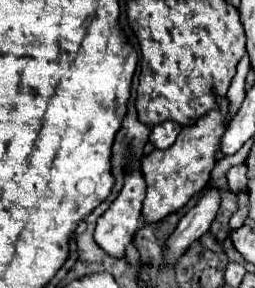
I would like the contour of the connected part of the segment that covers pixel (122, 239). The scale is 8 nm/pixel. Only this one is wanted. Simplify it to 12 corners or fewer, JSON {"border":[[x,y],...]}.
{"border":[[135,154],[125,184],[97,220],[95,242],[123,256],[139,230],[147,192]]}

